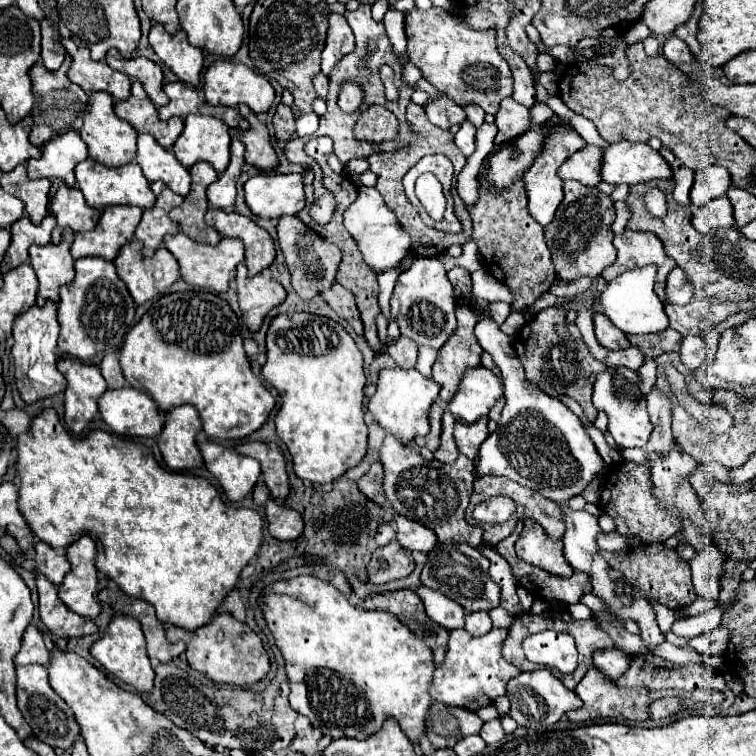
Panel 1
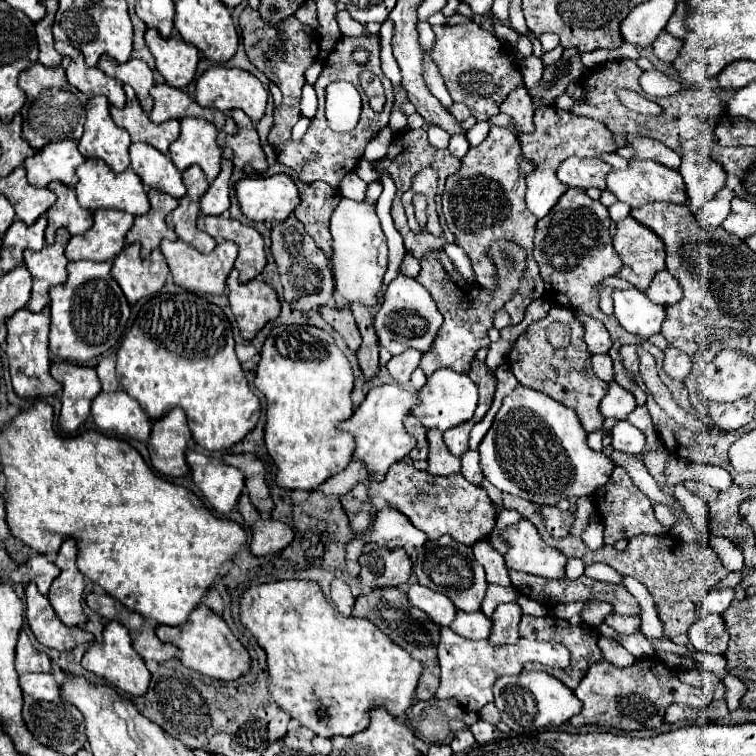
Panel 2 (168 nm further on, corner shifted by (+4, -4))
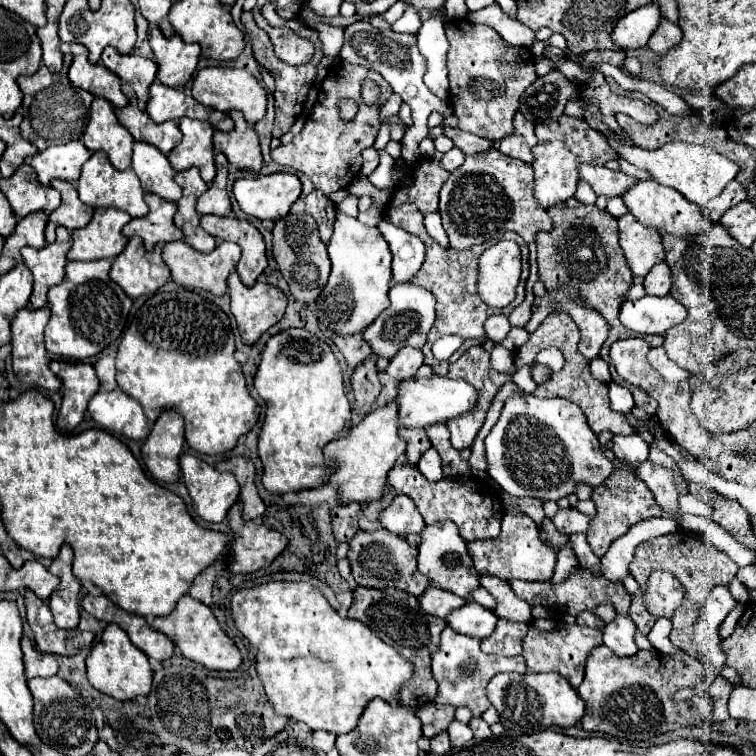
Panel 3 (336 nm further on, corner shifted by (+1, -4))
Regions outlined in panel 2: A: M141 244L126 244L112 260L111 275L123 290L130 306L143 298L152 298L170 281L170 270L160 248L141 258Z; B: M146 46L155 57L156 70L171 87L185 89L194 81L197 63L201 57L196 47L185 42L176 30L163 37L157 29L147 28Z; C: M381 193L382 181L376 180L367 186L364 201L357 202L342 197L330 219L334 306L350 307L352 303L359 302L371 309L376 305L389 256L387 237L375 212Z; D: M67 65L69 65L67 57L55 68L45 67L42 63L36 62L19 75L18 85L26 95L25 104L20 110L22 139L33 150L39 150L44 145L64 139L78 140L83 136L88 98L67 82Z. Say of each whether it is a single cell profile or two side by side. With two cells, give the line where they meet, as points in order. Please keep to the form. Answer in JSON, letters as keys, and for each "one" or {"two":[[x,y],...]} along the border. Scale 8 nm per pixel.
{"A":"one","B":"one","C":"one","D":"one"}

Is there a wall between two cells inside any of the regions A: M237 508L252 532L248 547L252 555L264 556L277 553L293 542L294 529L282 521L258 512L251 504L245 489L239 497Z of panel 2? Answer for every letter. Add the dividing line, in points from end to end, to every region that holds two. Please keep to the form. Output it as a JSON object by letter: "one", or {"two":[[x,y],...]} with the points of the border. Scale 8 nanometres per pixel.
{"A":"one"}

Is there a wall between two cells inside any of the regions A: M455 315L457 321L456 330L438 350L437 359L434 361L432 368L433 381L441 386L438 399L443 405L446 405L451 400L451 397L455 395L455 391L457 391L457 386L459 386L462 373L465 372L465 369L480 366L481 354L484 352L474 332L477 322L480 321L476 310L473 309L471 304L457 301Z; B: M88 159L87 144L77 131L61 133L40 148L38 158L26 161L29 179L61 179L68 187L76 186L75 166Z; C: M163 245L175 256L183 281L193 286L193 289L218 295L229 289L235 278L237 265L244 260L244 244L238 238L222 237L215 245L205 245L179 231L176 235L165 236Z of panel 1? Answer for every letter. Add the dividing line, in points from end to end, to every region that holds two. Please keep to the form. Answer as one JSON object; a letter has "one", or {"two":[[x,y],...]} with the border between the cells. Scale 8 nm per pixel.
{"A":"one","B":"one","C":"one"}

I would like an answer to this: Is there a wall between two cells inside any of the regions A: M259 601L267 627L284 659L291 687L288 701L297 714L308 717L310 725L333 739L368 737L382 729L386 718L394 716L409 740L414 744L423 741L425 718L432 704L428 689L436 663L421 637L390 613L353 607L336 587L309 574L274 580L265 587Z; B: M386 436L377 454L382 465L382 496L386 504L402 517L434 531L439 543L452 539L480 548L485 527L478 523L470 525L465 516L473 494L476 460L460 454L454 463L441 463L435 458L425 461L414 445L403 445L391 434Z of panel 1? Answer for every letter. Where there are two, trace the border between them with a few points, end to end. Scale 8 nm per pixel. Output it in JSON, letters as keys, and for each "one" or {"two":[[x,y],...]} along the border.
{"A":"one","B":"one"}

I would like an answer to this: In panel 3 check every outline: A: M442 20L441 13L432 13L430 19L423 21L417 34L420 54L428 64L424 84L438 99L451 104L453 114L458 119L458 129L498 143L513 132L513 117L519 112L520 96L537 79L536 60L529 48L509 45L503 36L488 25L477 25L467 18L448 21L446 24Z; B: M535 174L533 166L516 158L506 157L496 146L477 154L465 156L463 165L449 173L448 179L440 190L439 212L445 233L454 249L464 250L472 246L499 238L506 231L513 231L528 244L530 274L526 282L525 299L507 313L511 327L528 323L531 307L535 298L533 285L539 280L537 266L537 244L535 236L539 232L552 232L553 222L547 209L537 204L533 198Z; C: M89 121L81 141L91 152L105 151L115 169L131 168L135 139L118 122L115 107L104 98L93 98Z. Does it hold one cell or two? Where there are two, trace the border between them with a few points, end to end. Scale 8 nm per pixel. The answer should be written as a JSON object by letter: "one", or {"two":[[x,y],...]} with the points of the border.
{"A":{"two":[[445,24],[444,34],[448,41],[446,51],[447,100]]},"B":"one","C":"one"}

